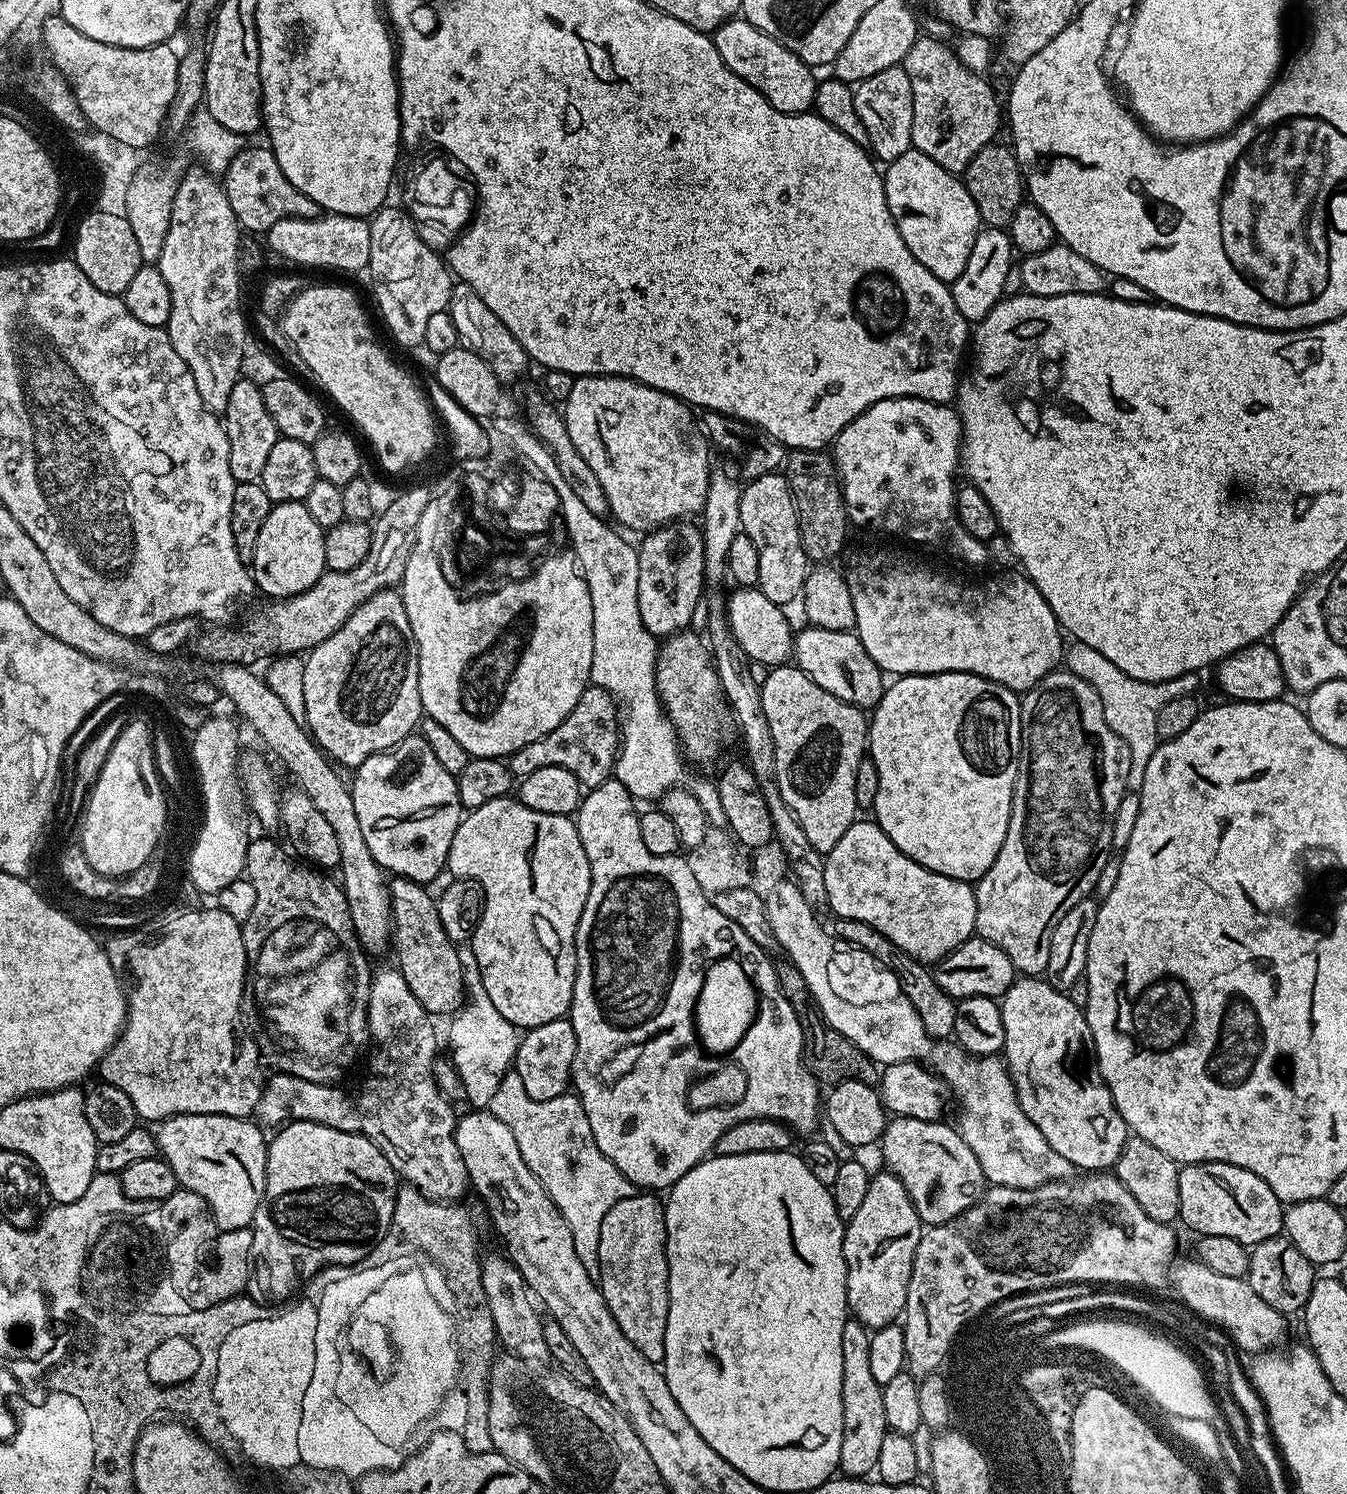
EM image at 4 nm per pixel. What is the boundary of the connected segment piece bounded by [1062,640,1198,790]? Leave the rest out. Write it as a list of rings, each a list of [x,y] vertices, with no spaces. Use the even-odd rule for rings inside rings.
[[[1072,640],[1064,649],[1062,664],[1067,671],[1073,672],[1078,678],[1090,682],[1094,690],[1098,692],[1098,698],[1102,698],[1102,714],[1106,714],[1106,722],[1122,742],[1130,750],[1130,774],[1128,775],[1128,787],[1139,790],[1146,774],[1146,762],[1150,762],[1150,754],[1154,754],[1156,745],[1160,740],[1158,734],[1158,710],[1170,698],[1182,698],[1193,695],[1197,690],[1197,673],[1182,674],[1173,680],[1166,682],[1138,682],[1130,678],[1130,674],[1122,674],[1110,658],[1098,654],[1098,650],[1086,646],[1086,642]]]

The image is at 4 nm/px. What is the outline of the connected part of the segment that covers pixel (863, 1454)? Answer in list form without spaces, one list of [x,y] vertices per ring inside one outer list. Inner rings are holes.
[[[849,1318],[842,1326],[842,1454],[839,1471],[848,1478],[864,1478],[876,1472],[878,1458],[885,1455],[884,1439],[890,1436],[886,1410],[882,1407],[882,1385],[870,1370],[870,1342],[872,1332],[859,1320]]]

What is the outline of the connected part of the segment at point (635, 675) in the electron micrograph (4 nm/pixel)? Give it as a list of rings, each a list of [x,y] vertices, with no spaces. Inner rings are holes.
[[[497,415],[492,425],[493,433],[508,440],[515,450],[526,458],[535,470],[547,482],[552,484],[558,494],[561,519],[568,532],[570,551],[576,557],[576,563],[584,574],[584,581],[590,590],[590,603],[594,606],[594,662],[590,662],[590,681],[595,687],[606,690],[614,698],[616,713],[620,716],[620,751],[616,754],[614,778],[626,786],[626,790],[637,801],[659,801],[672,788],[681,783],[684,776],[686,761],[680,751],[680,740],[676,737],[676,728],[664,712],[660,704],[660,695],[656,689],[656,654],[658,651],[657,637],[651,636],[642,626],[642,614],[638,614],[638,551],[632,548],[610,528],[603,517],[591,513],[582,498],[578,497],[569,486],[566,478],[554,462],[553,455],[545,448],[545,444],[533,433],[527,423],[519,417]]]

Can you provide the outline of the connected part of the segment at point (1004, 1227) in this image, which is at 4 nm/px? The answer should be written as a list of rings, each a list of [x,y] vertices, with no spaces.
[[[1088,1174],[1085,1180],[1069,1178],[1067,1180],[1055,1180],[1049,1184],[1043,1184],[1037,1188],[998,1188],[989,1187],[980,1201],[971,1204],[967,1210],[956,1216],[945,1224],[933,1224],[927,1230],[921,1231],[918,1250],[914,1254],[914,1266],[910,1274],[910,1286],[906,1294],[906,1306],[902,1313],[902,1327],[906,1338],[906,1368],[913,1376],[919,1378],[928,1372],[930,1367],[935,1367],[938,1360],[944,1355],[945,1348],[948,1348],[949,1337],[957,1328],[960,1328],[961,1321],[965,1317],[972,1316],[972,1312],[984,1308],[985,1304],[994,1300],[999,1303],[1002,1299],[1011,1296],[1019,1296],[1020,1293],[1037,1292],[1040,1289],[1054,1288],[1063,1284],[1085,1284],[1096,1286],[1099,1280],[1140,1280],[1144,1288],[1156,1288],[1160,1283],[1167,1281],[1170,1276],[1170,1269],[1177,1259],[1176,1256],[1176,1232],[1172,1224],[1159,1224],[1138,1206],[1134,1194],[1122,1186],[1122,1182],[1115,1174]]]

